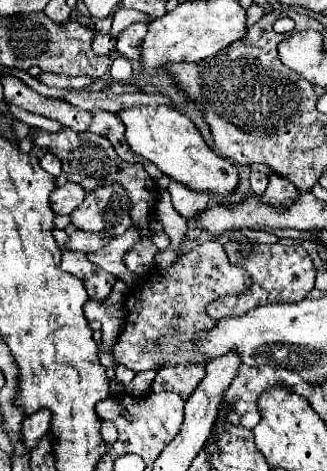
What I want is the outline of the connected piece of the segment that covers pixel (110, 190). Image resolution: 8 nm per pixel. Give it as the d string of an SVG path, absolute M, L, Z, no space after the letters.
M107 184L87 192L83 204L71 212L79 230L123 234L131 226L131 200L121 184Z

